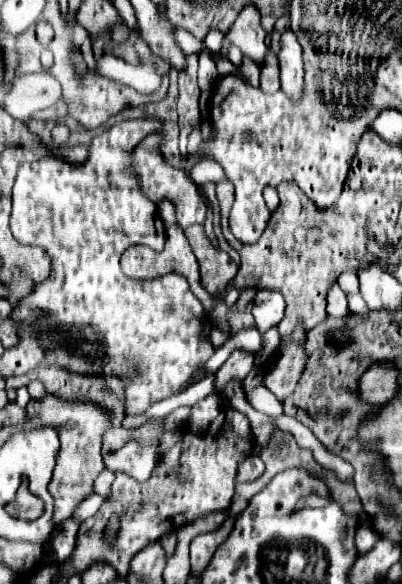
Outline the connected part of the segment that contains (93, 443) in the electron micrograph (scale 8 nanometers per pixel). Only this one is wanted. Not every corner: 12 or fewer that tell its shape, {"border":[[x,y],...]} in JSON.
{"border":[[52,394],[26,406],[32,426],[60,432],[50,494],[70,518],[104,470],[110,414]]}

